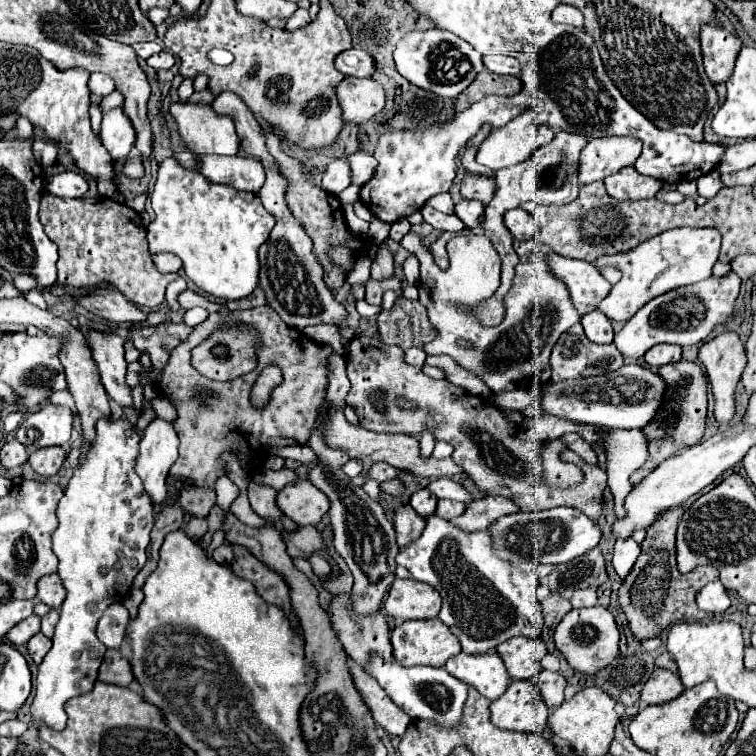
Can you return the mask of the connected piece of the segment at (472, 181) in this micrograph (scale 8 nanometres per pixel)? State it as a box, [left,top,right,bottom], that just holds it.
[461,173,497,205]

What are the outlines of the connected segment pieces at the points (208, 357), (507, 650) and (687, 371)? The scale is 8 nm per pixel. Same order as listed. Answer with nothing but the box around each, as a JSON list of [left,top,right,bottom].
[[191,329,257,381],[497,637,547,679],[631,361,707,487]]

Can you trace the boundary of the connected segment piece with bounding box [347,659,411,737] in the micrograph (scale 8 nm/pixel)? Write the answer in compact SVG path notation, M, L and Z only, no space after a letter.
M349 659L347 663L349 663L349 671L351 671L353 679L355 679L355 685L357 685L357 689L361 691L365 703L369 705L369 709L371 709L377 725L381 725L387 733L401 737L401 735L405 733L405 729L409 727L409 723L411 723L409 715L405 715L405 713L385 695L385 691L381 691L379 683L375 683L375 679L371 679L371 677L363 671L361 665L357 665L353 659Z

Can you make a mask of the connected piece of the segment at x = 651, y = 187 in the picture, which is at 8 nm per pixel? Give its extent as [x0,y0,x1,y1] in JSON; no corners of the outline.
[605,167,663,201]

